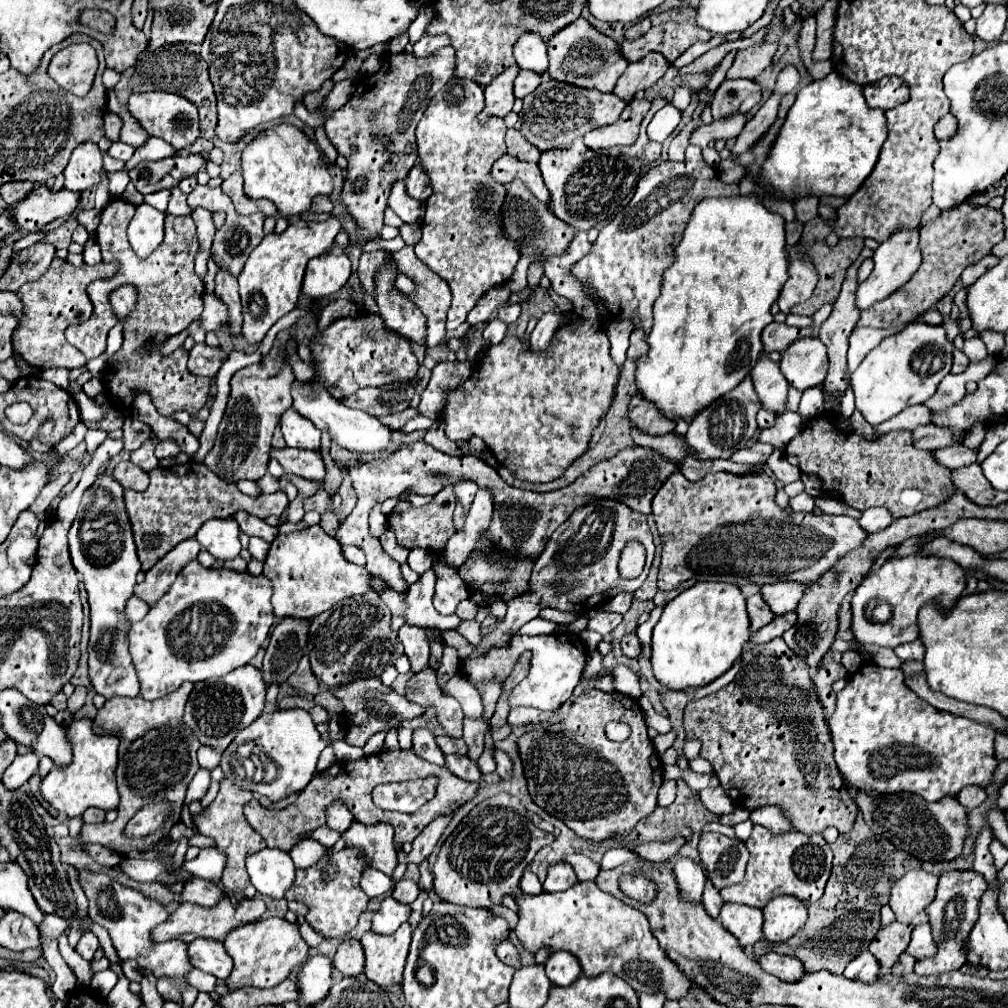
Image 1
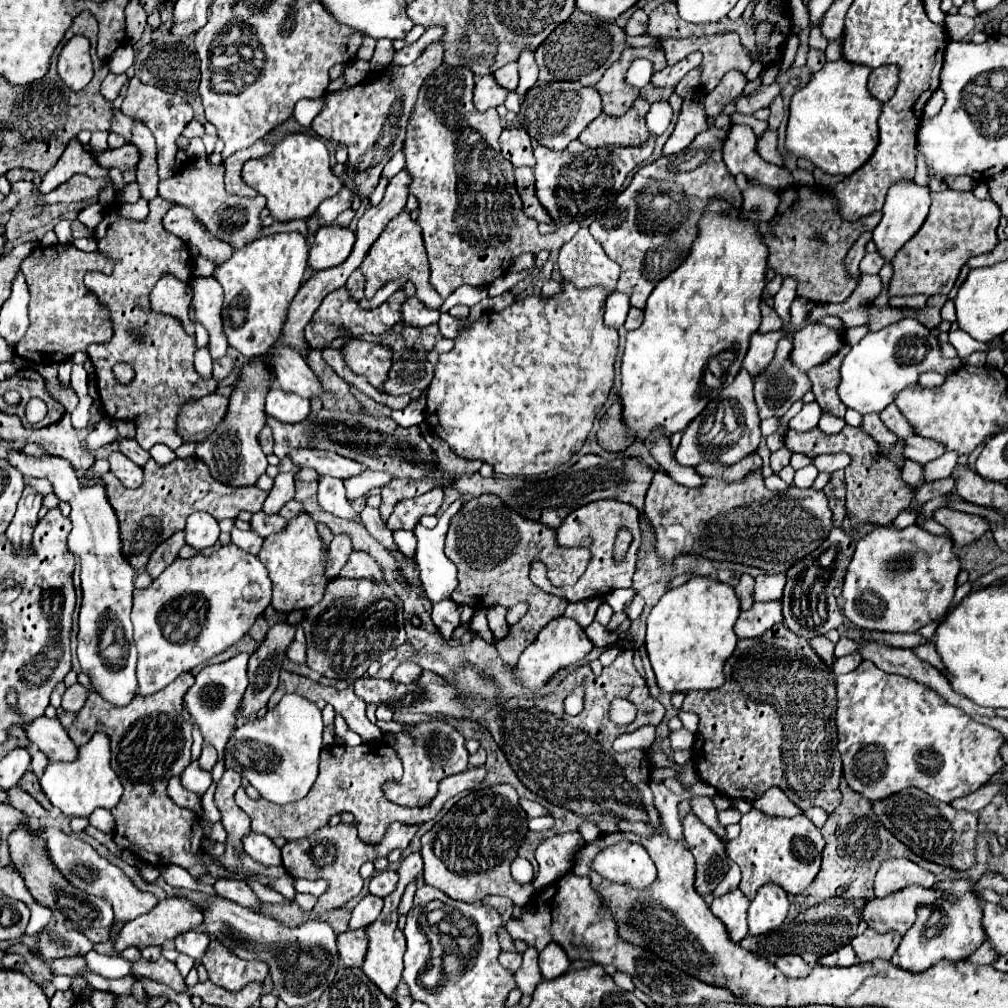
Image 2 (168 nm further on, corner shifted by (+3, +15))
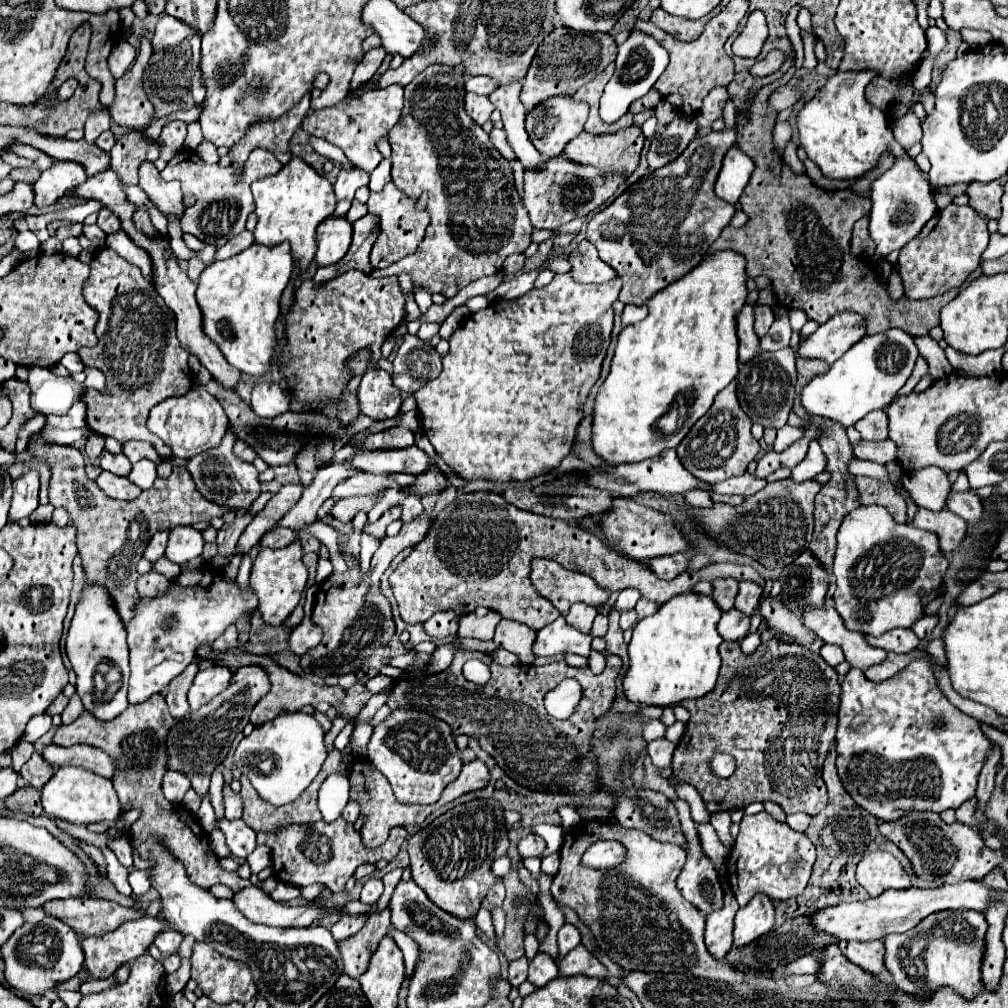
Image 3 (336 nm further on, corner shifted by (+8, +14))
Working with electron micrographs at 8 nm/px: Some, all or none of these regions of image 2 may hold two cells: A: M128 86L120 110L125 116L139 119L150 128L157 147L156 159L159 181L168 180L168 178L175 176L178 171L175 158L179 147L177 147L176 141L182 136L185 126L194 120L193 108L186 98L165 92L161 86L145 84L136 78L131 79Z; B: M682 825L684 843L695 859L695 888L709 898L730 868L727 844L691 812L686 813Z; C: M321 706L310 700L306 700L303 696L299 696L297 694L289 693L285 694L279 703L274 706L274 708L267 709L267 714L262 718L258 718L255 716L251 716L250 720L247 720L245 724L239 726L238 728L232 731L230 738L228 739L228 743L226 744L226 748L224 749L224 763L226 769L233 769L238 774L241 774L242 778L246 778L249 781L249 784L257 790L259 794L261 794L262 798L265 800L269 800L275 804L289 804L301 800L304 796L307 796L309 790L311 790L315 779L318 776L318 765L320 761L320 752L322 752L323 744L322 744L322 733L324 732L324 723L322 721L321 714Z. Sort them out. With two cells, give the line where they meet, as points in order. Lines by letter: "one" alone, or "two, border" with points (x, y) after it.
A: one
B: one
C: one

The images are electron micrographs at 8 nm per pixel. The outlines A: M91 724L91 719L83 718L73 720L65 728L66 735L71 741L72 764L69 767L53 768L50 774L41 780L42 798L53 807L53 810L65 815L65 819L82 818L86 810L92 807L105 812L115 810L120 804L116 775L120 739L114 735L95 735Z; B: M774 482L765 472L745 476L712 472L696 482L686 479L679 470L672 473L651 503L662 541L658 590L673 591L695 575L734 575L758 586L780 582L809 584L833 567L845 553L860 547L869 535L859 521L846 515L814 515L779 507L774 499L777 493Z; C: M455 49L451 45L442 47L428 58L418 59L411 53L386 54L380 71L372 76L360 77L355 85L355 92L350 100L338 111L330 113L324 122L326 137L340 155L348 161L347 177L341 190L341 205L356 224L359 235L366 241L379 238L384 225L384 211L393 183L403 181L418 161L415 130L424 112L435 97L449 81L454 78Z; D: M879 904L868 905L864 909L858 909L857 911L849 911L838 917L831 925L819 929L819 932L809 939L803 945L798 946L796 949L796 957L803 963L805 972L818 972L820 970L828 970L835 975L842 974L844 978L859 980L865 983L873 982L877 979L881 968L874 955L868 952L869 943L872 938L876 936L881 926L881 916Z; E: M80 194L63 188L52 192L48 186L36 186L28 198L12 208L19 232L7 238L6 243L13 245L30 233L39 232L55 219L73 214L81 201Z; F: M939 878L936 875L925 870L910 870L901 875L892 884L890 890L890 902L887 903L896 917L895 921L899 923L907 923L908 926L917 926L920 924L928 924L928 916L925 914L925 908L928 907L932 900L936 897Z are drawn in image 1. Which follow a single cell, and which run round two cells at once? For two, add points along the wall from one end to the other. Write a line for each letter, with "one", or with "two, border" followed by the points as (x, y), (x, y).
A: one
B: one
C: one
D: two, border (867, 950), (863, 950), (852, 958), (845, 965), (842, 973)
E: one
F: one

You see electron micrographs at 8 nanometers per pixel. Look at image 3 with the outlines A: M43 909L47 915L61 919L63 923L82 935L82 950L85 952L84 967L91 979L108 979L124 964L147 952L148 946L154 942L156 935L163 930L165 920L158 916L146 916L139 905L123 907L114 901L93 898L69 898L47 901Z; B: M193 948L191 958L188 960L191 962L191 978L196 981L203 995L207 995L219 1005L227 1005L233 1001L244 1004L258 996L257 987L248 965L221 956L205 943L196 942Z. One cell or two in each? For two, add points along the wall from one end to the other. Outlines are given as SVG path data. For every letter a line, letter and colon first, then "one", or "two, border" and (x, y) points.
A: two, border (145, 916), (124, 921), (115, 929), (104, 932), (101, 935), (86, 936), (84, 938)
B: one

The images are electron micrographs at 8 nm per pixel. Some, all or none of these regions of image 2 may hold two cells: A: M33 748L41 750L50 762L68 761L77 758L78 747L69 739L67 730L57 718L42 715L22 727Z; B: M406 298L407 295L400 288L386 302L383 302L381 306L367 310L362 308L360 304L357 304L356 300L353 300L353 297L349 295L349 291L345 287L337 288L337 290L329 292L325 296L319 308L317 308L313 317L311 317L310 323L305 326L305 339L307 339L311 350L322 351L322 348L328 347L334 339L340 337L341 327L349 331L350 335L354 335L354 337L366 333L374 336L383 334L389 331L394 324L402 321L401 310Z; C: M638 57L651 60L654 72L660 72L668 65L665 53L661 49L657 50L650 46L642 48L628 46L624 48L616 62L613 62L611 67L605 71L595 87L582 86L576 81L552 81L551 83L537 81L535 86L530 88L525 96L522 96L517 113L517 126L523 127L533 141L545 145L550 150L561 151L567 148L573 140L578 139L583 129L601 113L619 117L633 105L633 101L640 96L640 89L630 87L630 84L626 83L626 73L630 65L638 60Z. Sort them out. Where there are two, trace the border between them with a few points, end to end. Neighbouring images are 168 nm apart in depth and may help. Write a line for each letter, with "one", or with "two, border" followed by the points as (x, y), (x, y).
A: one
B: one
C: two, border (593, 87), (600, 96), (602, 112)

